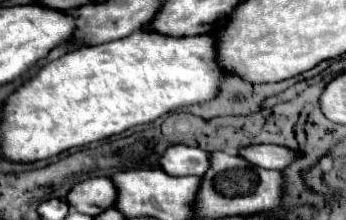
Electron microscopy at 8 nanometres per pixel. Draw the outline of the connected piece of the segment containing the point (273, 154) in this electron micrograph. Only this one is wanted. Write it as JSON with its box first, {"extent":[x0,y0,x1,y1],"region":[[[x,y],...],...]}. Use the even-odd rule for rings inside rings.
{"extent":[238,145,298,171],"region":[[[248,145],[248,147],[240,147],[238,155],[250,165],[262,169],[278,169],[278,171],[282,171],[298,157],[296,151],[290,151],[280,145]]]}

